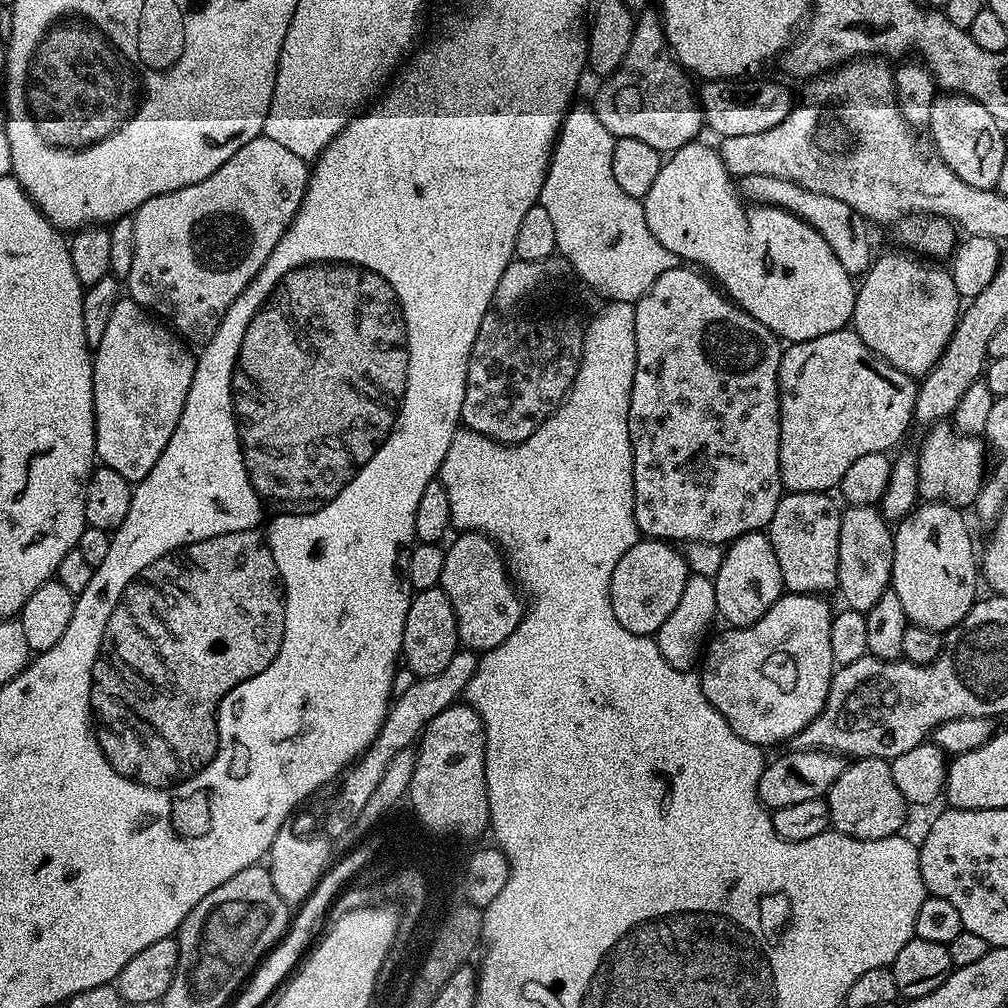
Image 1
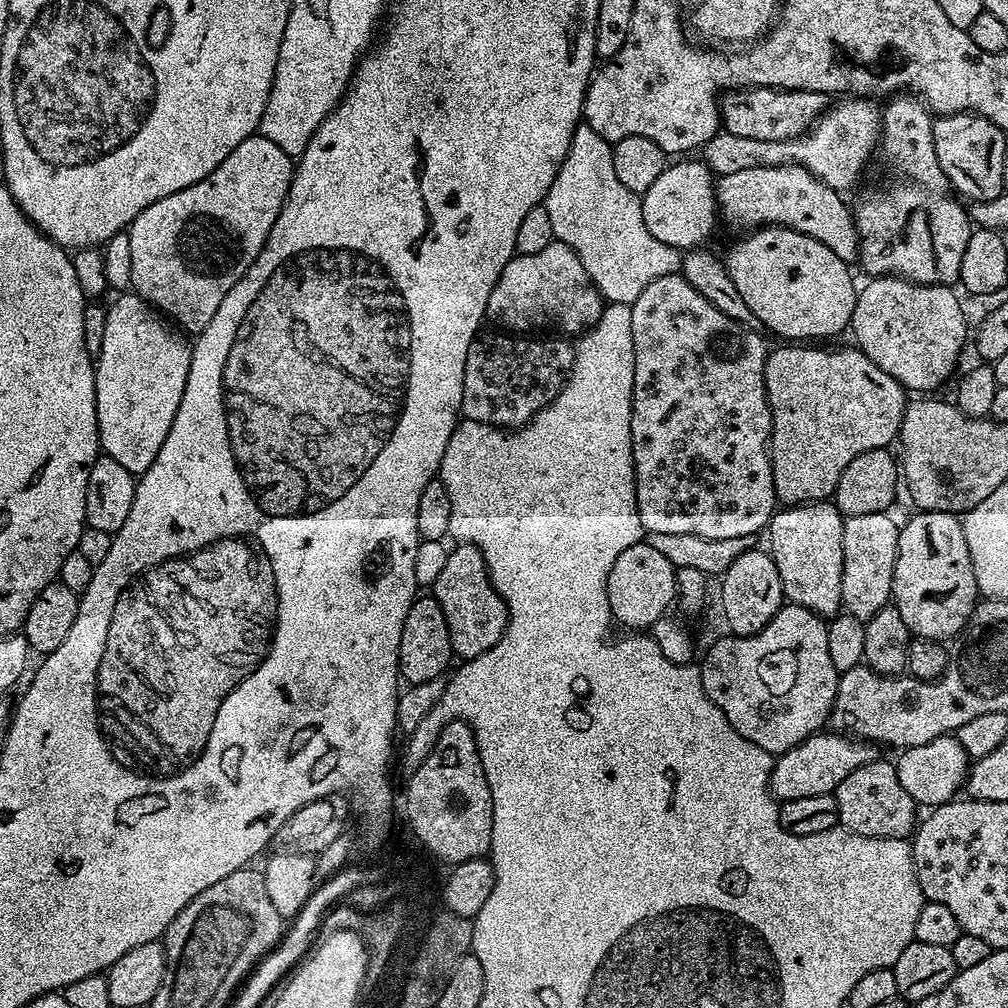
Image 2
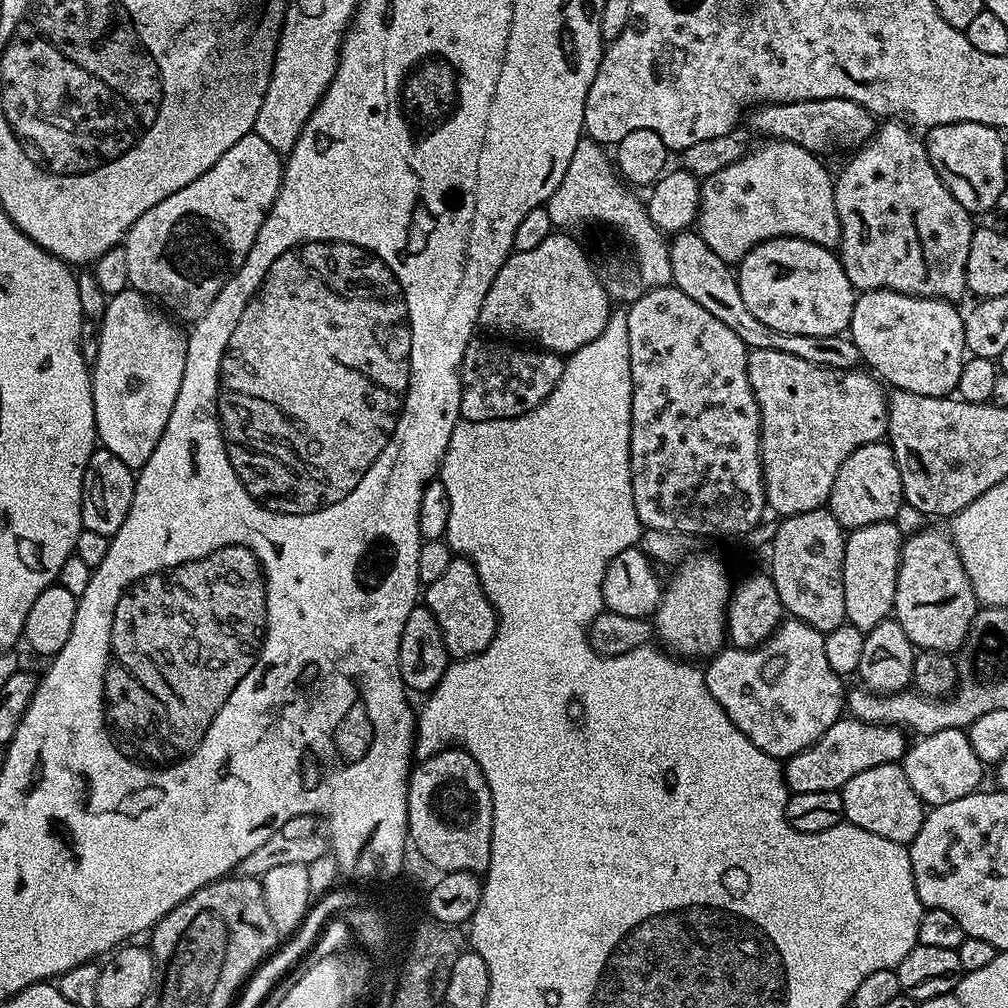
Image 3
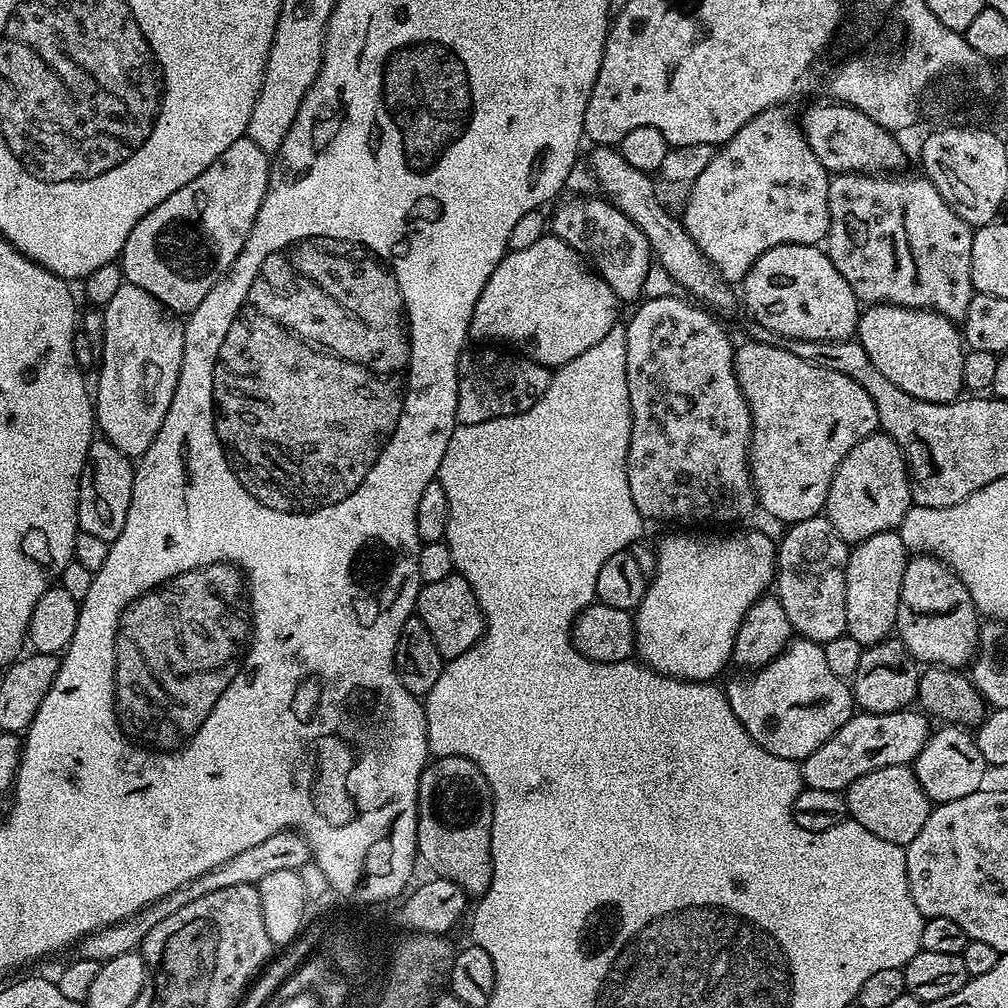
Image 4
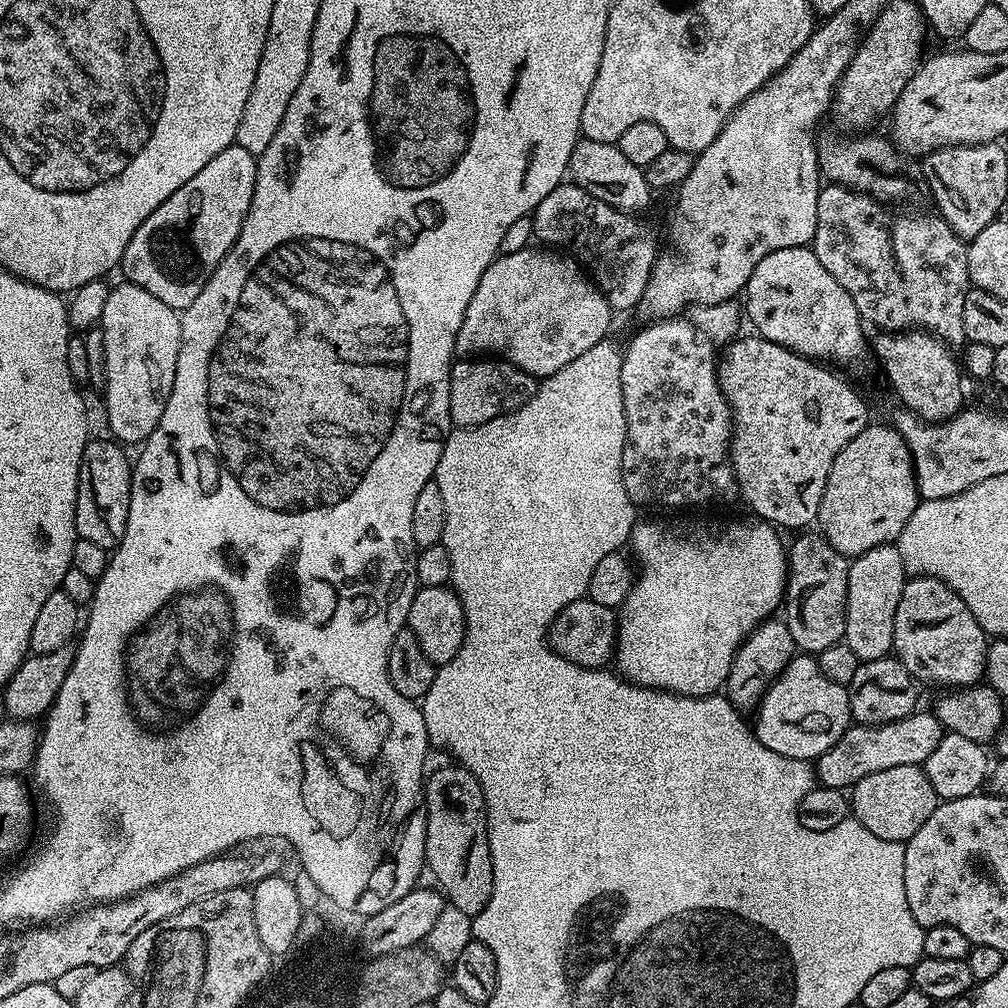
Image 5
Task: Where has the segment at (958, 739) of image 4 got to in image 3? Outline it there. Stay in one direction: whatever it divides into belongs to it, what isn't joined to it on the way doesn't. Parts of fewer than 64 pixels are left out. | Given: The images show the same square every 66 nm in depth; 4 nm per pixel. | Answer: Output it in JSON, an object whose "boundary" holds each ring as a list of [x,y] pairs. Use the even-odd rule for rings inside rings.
{"boundary":[[[962,728],[938,730],[929,736],[919,737],[905,752],[902,767],[910,786],[914,786],[914,794],[932,808],[946,802],[958,802],[958,798],[966,798],[966,794],[977,791],[983,785],[980,783],[986,772],[985,764],[978,754],[974,754],[974,746],[970,746],[967,731]]]}

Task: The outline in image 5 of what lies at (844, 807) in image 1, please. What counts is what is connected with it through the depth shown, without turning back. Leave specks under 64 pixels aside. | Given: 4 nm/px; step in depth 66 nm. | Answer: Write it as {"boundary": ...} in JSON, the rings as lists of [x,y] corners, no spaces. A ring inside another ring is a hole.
{"boundary":[[[918,764],[890,766],[874,774],[866,774],[850,789],[851,815],[870,834],[878,834],[883,840],[907,842],[936,809],[938,797],[930,778],[926,778],[923,767]]]}

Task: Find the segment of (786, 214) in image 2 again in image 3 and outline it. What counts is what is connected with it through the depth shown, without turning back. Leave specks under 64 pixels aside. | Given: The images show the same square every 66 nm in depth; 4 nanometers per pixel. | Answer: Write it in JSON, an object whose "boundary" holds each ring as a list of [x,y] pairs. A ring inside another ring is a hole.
{"boundary":[[[765,139],[756,149],[745,151],[738,162],[722,166],[716,174],[703,177],[700,184],[700,206],[698,209],[698,231],[700,237],[727,264],[735,265],[754,246],[777,236],[797,236],[824,248],[835,249],[840,243],[838,210],[834,206],[833,173],[824,169],[824,164],[815,152],[807,152],[789,140]]]}

